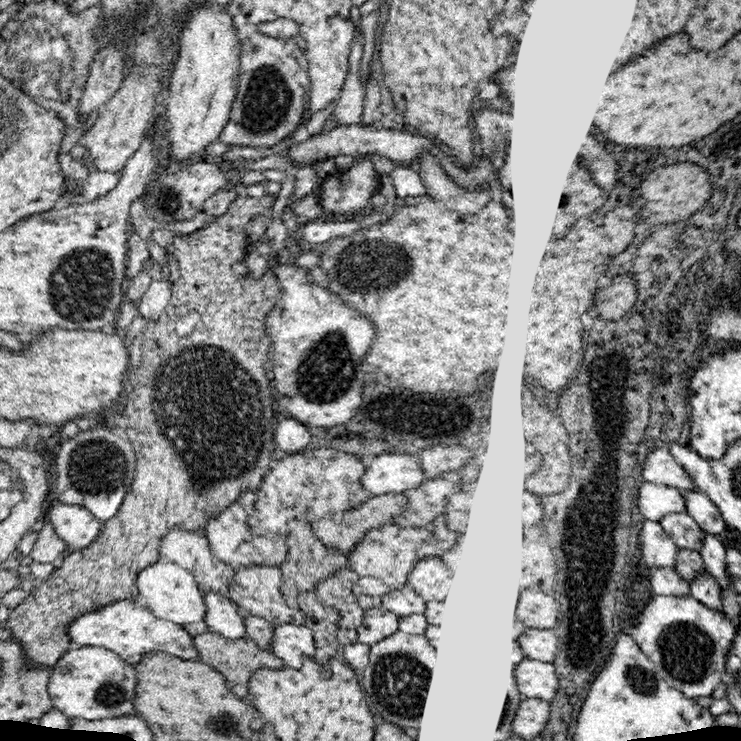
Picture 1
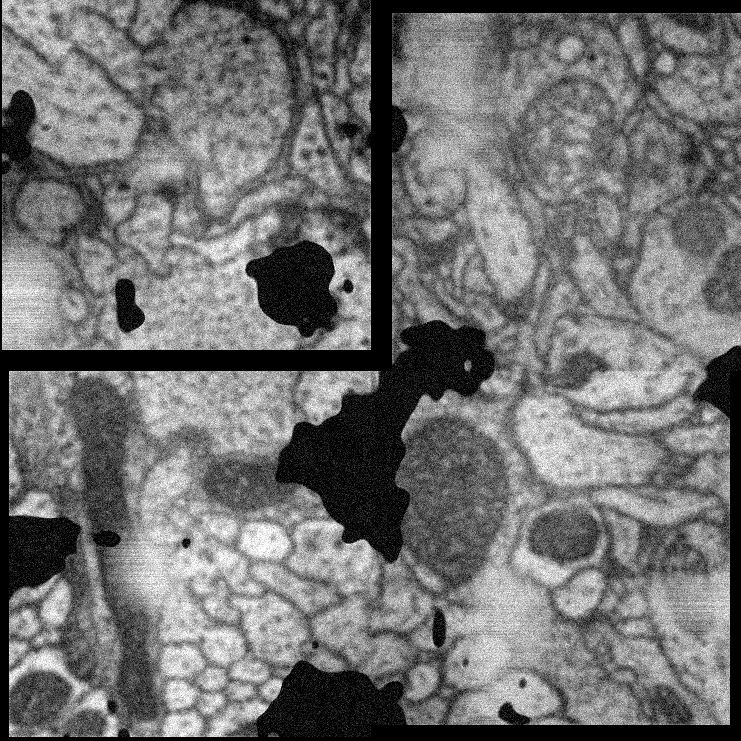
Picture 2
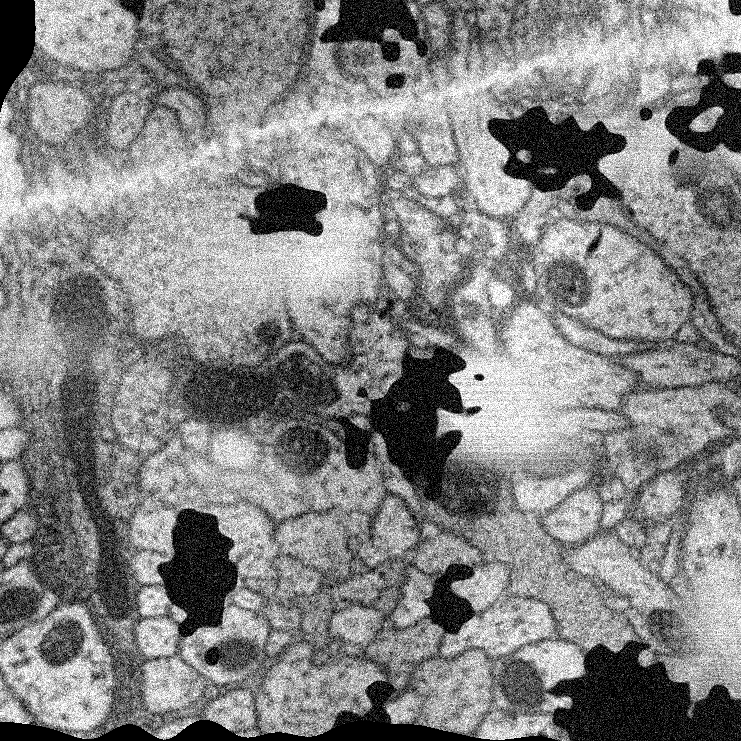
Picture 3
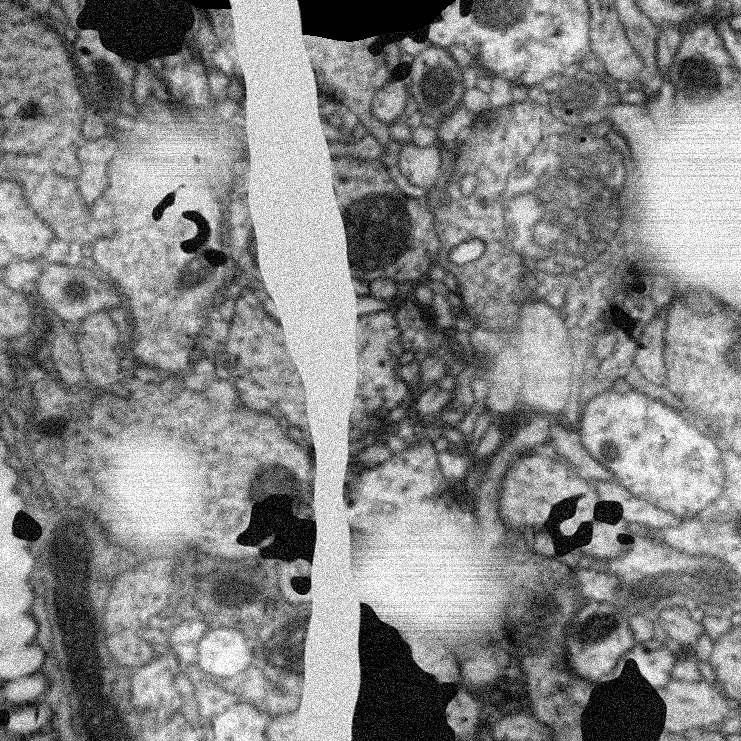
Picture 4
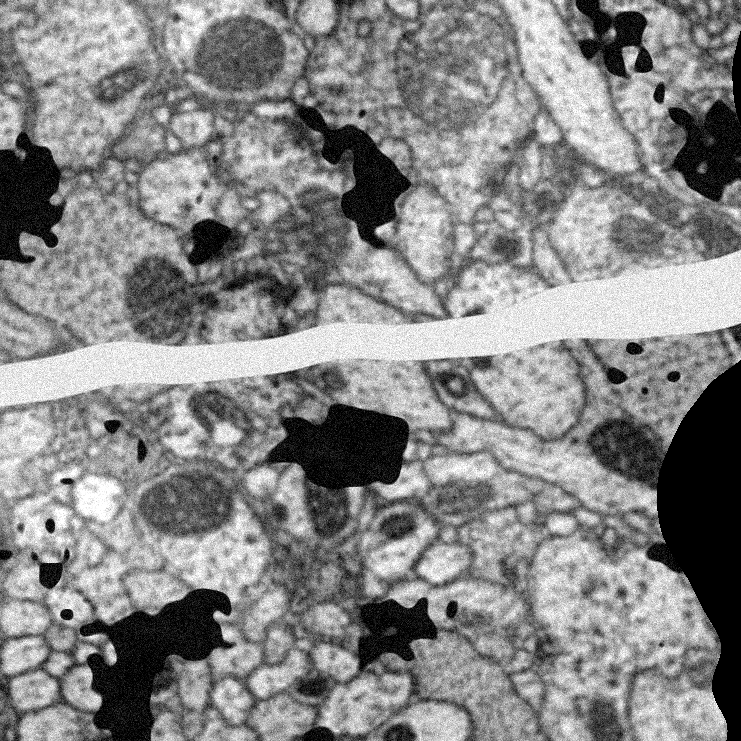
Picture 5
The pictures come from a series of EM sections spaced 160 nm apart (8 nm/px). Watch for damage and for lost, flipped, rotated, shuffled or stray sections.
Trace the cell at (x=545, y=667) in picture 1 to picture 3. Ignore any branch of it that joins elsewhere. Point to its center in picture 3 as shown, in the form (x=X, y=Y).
(x=159, y=637)

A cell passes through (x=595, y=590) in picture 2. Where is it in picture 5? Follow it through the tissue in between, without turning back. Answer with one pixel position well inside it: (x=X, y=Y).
(x=440, y=565)

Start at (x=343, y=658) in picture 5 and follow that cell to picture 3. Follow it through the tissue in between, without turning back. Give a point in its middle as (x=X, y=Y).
(x=470, y=589)

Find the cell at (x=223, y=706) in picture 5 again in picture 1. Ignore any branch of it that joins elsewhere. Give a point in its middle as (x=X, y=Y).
(x=291, y=644)

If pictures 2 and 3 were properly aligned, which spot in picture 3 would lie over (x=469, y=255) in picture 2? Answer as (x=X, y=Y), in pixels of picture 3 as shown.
(x=454, y=147)

